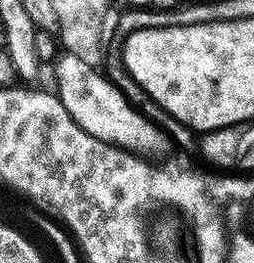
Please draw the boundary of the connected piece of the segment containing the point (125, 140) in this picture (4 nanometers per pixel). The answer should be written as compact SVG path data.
M63 54L54 61L55 85L60 102L69 110L69 118L85 130L85 134L93 134L95 138L101 138L103 142L118 144L119 147L128 150L143 150L161 136L160 129L151 120L147 120L128 102L122 90L113 81L108 80L102 71L91 65L90 59L82 56Z

